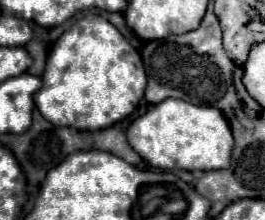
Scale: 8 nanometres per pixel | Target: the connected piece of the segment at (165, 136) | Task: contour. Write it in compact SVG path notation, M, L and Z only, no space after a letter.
M166 99L152 105L146 115L128 127L128 143L152 167L184 171L218 171L230 165L234 139L226 117L216 107L192 105L182 99Z

